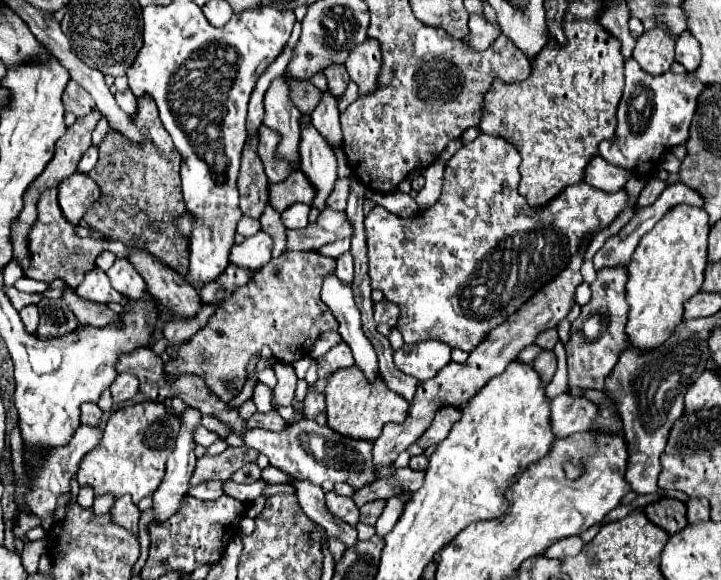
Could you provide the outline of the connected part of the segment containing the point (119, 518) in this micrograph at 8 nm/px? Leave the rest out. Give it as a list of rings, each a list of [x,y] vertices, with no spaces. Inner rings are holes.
[[[120,497],[114,501],[112,509],[110,509],[110,515],[112,515],[112,523],[132,531],[134,535],[138,533],[138,519],[140,519],[140,511],[138,507],[130,501],[130,497]]]

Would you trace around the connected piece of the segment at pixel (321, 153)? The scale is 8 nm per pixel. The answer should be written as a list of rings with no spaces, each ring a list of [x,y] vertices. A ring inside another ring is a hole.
[[[304,115],[300,119],[302,131],[300,131],[300,171],[306,175],[306,179],[312,183],[316,195],[312,201],[312,207],[318,211],[326,209],[326,199],[330,197],[334,183],[338,179],[336,173],[336,157],[326,143],[326,139],[312,127],[310,117]]]

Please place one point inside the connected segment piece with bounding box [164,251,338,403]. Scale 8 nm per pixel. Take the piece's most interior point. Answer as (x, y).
(281, 308)

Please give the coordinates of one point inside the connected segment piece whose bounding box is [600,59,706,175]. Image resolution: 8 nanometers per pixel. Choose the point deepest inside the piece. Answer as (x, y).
(654, 114)

